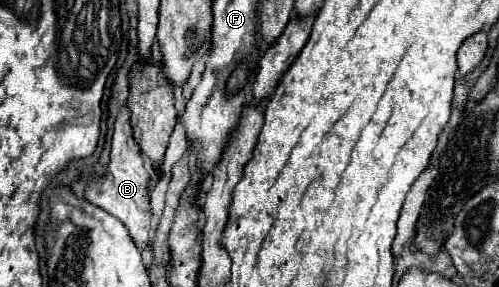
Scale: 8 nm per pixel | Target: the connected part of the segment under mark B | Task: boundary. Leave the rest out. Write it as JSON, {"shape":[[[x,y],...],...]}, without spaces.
{"shape":[[[121,107],[119,115],[115,119],[115,129],[113,129],[113,143],[111,143],[111,159],[107,163],[107,171],[99,179],[91,179],[85,183],[85,197],[105,209],[107,213],[115,215],[129,231],[131,239],[141,245],[149,237],[149,223],[151,223],[151,205],[149,205],[149,187],[155,177],[147,173],[143,167],[141,151],[133,139],[133,131],[129,125],[129,109]]]}

